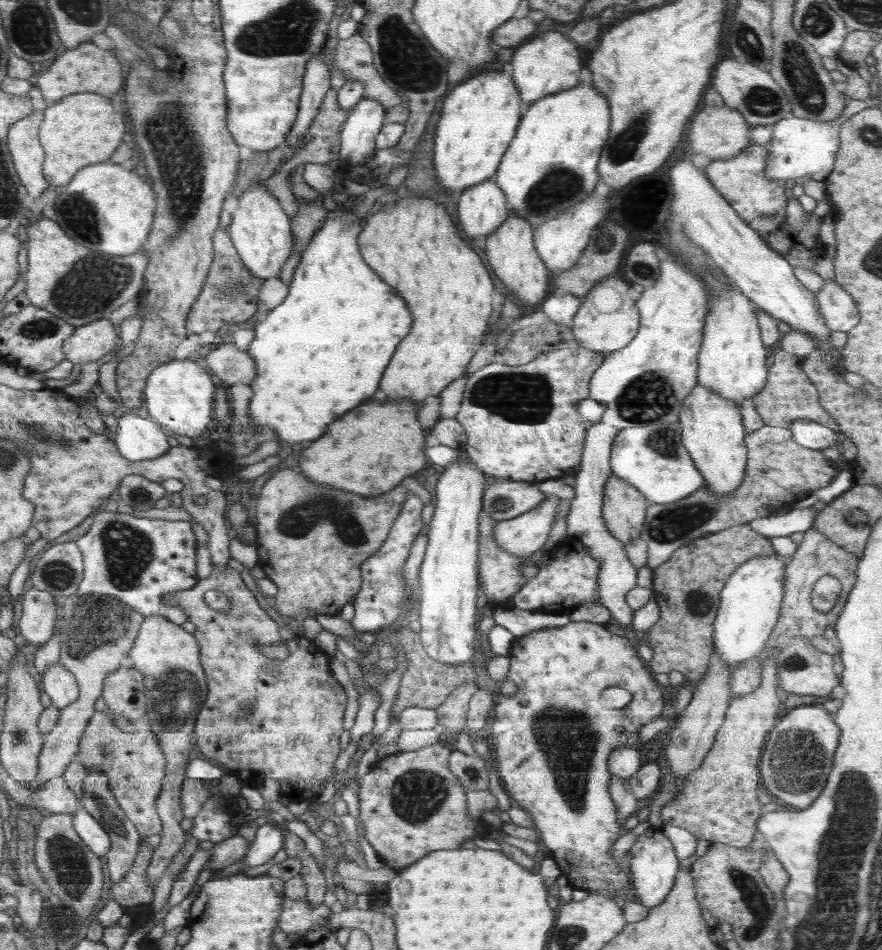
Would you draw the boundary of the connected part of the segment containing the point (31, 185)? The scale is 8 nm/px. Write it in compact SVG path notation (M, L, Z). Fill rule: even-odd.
M33 109L33 114L18 120L9 130L9 152L13 157L17 175L29 190L30 197L40 198L49 182L44 174L45 150L40 142L42 111Z

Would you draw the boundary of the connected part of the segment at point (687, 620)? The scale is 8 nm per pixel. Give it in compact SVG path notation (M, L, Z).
M744 523L698 537L675 550L658 568L652 568L653 598L659 606L659 619L649 630L648 642L654 654L648 668L654 674L678 671L690 681L699 681L706 675L713 655L714 619L726 580L750 558L775 553L767 536L754 532L748 523Z

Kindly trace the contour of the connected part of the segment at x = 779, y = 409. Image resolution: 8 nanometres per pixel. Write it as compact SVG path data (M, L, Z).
M774 349L775 360L772 366L768 368L766 384L762 392L758 392L752 402L762 418L764 425L780 428L790 428L794 420L814 421L832 430L838 431L838 423L829 411L824 409L819 403L819 394L816 386L810 382L807 374L804 372L801 363L802 358L782 349Z

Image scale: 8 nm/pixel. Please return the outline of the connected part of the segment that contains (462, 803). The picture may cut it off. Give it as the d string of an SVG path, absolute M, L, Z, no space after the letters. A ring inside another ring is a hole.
M440 743L424 746L418 750L396 752L380 763L375 762L370 771L359 778L358 802L360 820L366 830L364 837L380 855L386 867L399 871L434 850L461 848L463 842L476 837L488 838L494 831L480 818L473 820L467 814L467 793L449 768L450 754L451 751Z

